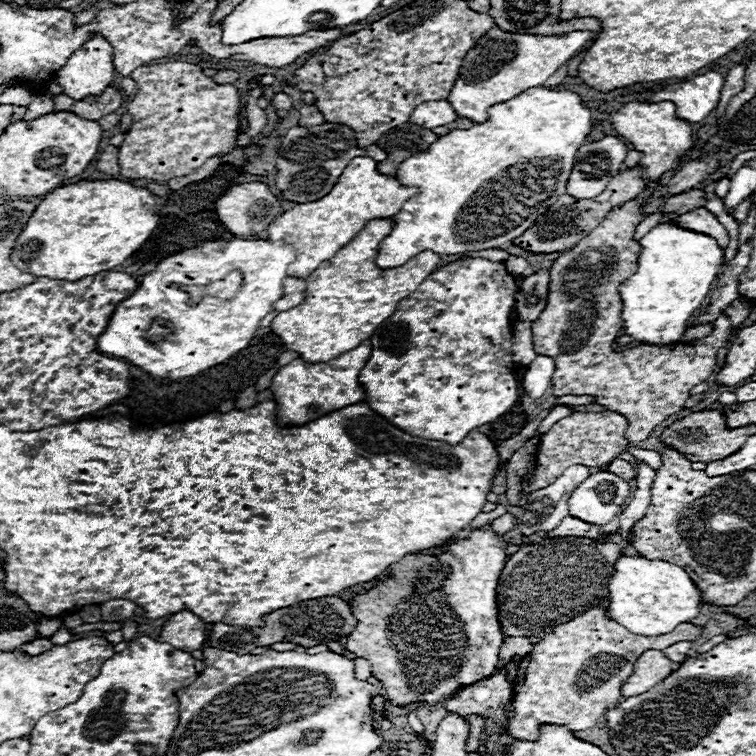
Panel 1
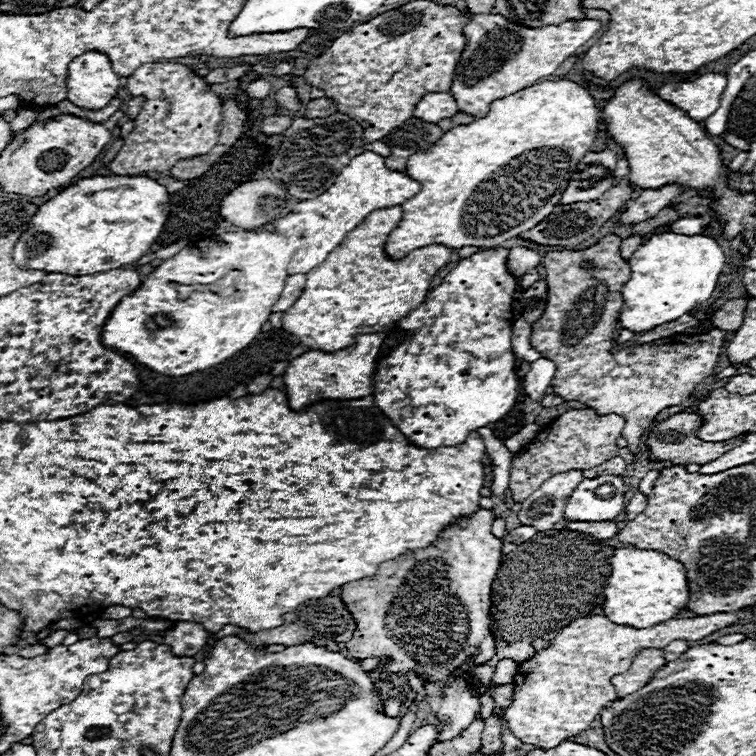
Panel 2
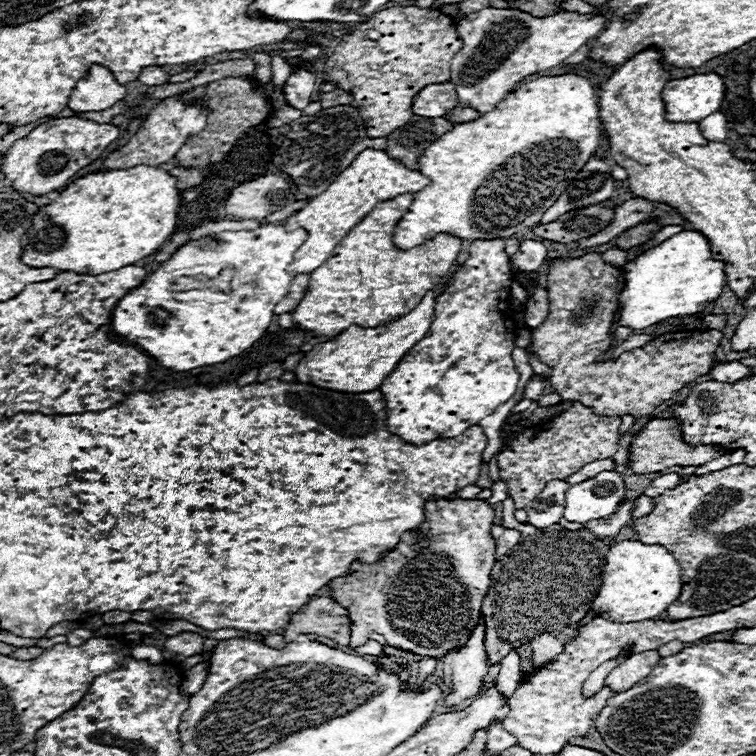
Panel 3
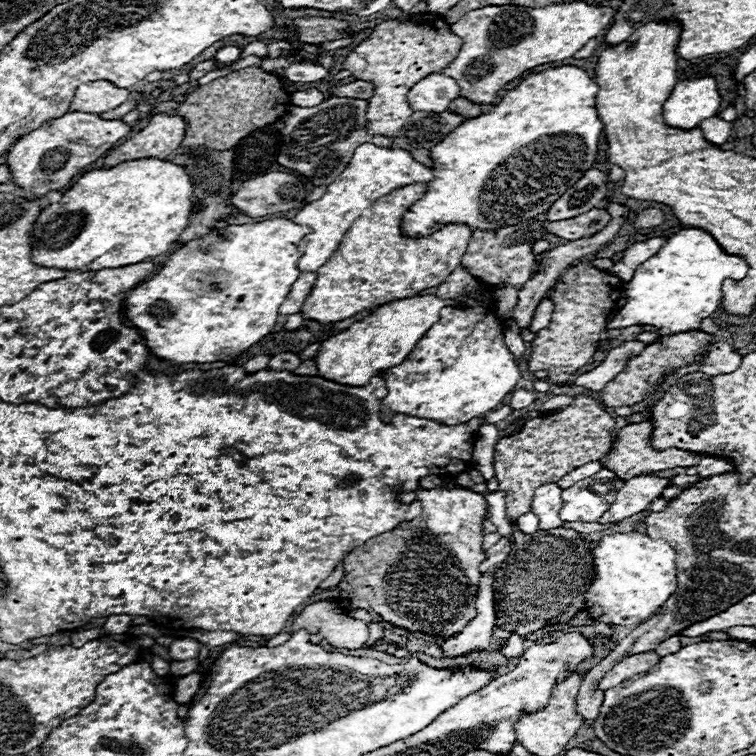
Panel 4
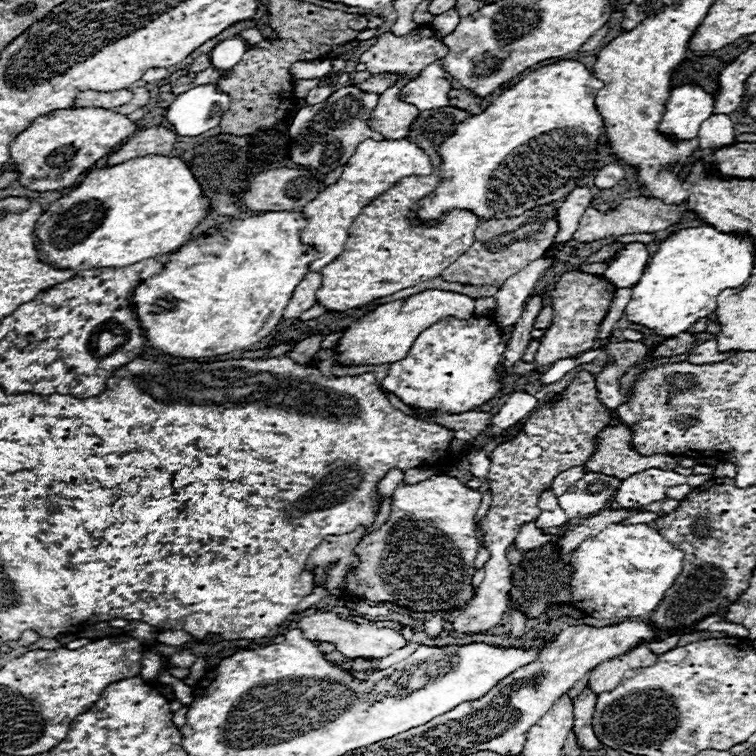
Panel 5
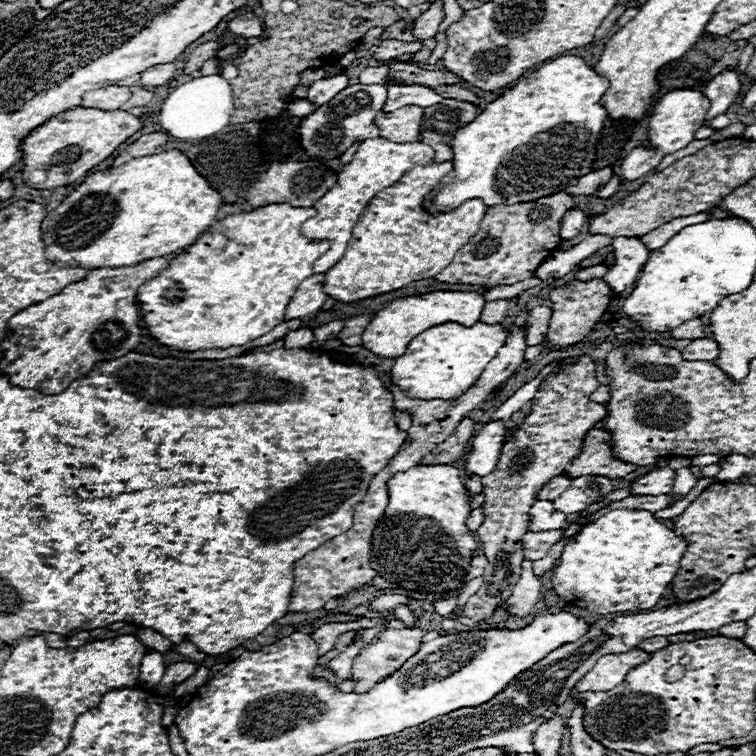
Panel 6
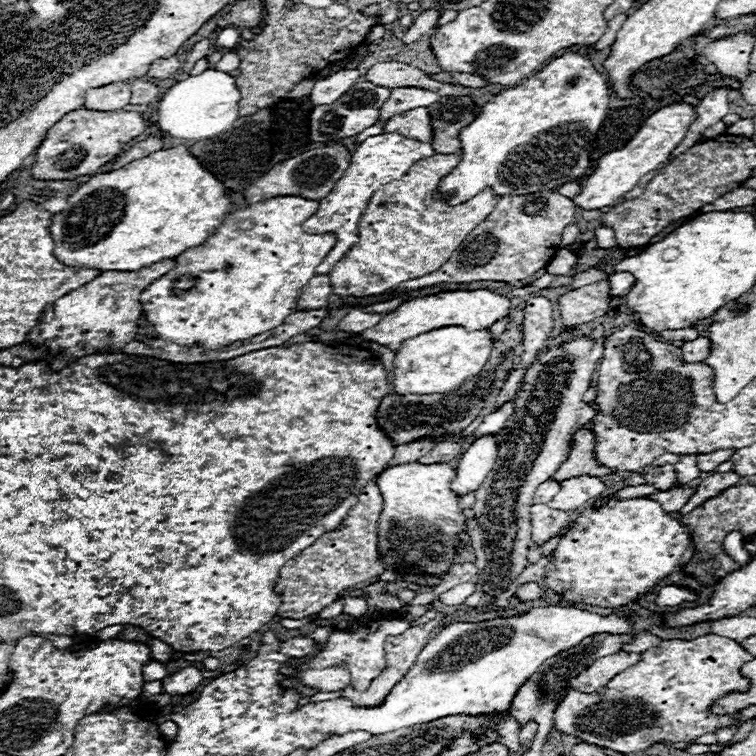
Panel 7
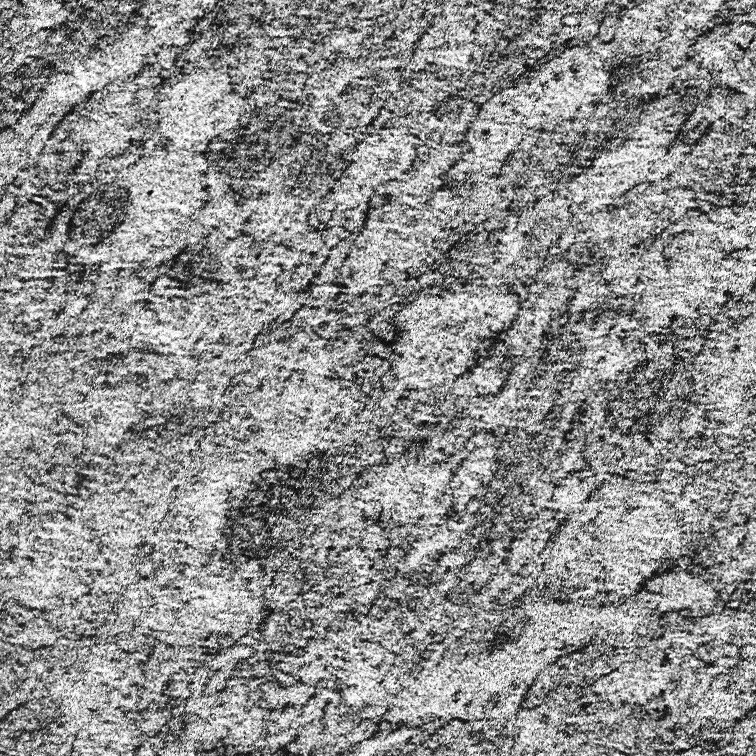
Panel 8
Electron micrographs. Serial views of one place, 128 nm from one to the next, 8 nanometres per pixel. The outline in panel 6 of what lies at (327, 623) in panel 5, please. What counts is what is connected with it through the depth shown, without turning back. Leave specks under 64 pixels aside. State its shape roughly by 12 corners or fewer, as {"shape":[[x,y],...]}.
{"shape":[[420,628],[380,632],[354,658],[354,692],[420,650]]}

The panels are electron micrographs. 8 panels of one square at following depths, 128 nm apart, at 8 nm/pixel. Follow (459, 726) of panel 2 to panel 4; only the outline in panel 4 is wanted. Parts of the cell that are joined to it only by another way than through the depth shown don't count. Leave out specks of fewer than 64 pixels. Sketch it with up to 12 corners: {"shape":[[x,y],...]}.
{"shape":[[486,572],[476,618],[442,644],[446,658],[490,650],[496,626],[494,576]]}

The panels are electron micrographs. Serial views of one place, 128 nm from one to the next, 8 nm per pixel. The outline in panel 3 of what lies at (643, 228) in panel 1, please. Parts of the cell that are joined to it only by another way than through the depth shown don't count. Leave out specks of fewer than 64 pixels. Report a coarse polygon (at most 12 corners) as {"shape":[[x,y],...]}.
{"shape":[[610,248],[604,260],[616,268],[626,264],[626,250]]}

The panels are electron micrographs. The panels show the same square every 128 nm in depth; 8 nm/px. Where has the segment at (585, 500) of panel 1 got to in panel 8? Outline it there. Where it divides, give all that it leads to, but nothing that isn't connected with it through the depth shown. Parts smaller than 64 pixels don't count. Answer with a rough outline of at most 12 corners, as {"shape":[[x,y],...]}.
{"shape":[[592,470],[558,478],[548,508],[570,510],[600,486]]}

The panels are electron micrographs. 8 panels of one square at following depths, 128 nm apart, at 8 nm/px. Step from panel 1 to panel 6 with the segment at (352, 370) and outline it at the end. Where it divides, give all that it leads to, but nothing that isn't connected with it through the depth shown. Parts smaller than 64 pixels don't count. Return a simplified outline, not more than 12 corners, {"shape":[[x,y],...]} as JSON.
{"shape":[[478,292],[398,298],[374,314],[362,346],[398,358],[434,324],[474,326]]}

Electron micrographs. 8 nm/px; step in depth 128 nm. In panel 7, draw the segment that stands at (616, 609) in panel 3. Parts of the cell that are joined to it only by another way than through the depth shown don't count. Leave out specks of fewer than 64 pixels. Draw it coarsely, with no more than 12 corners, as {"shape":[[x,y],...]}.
{"shape":[[654,500],[586,506],[550,590],[618,608],[652,594],[690,544]]}

